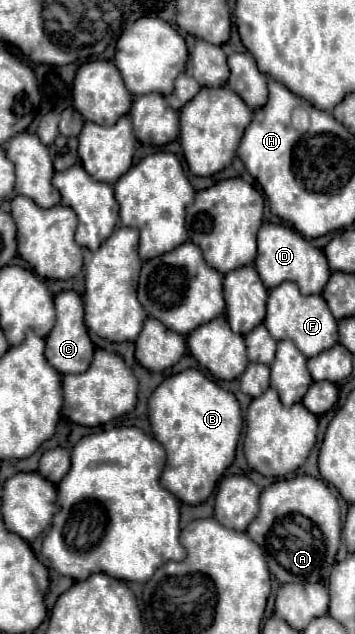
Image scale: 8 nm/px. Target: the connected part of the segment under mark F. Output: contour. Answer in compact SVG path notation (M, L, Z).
M281 283L269 291L265 327L273 339L293 341L305 357L315 357L337 343L337 321L333 319L329 307L325 307L325 299L321 299L321 295L301 295L297 283Z

